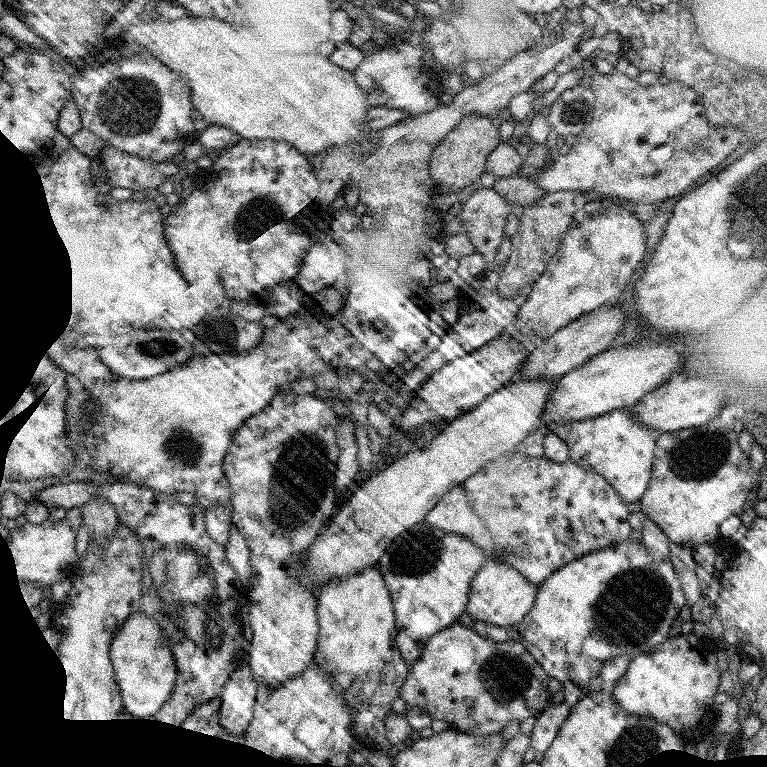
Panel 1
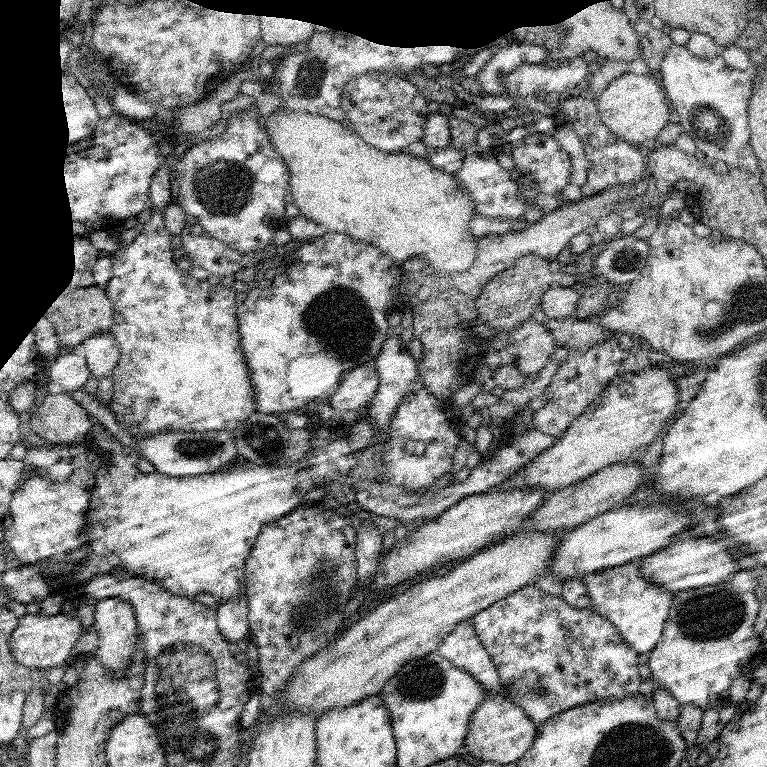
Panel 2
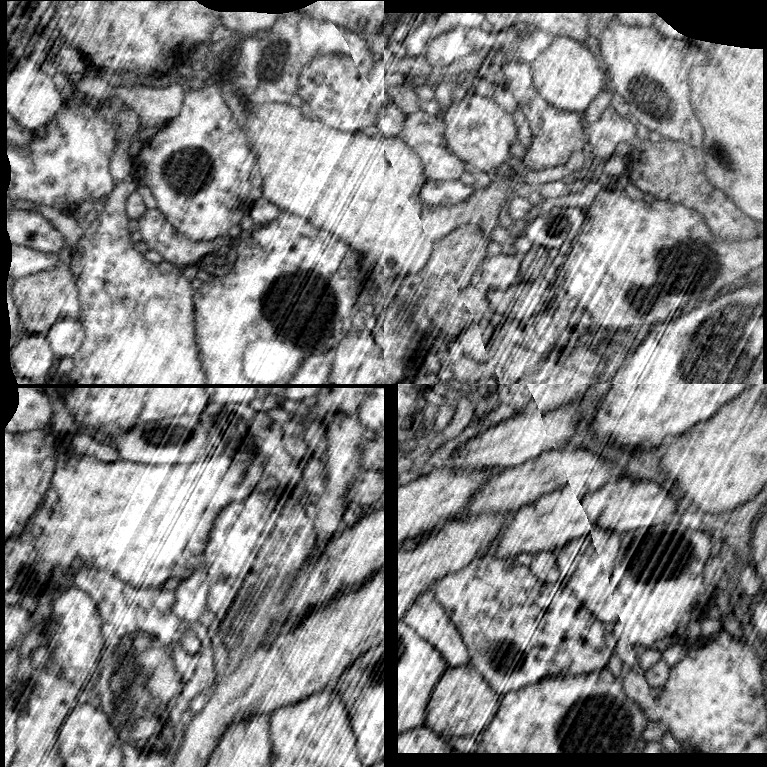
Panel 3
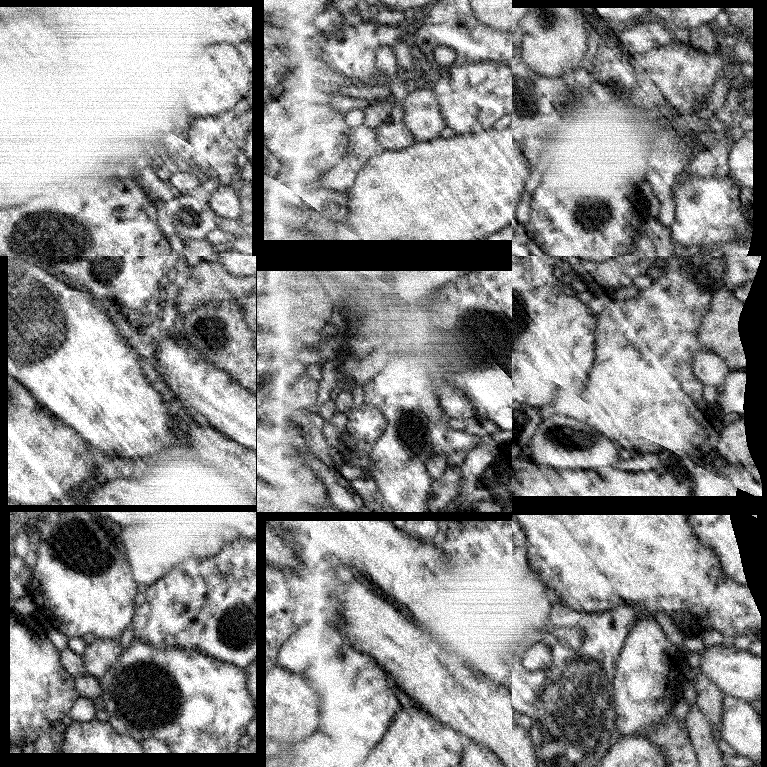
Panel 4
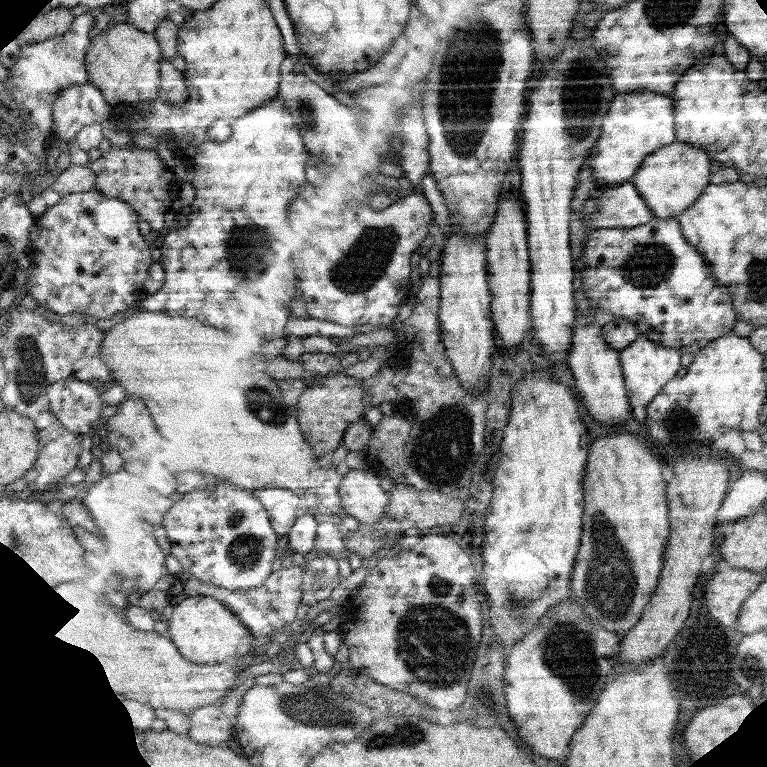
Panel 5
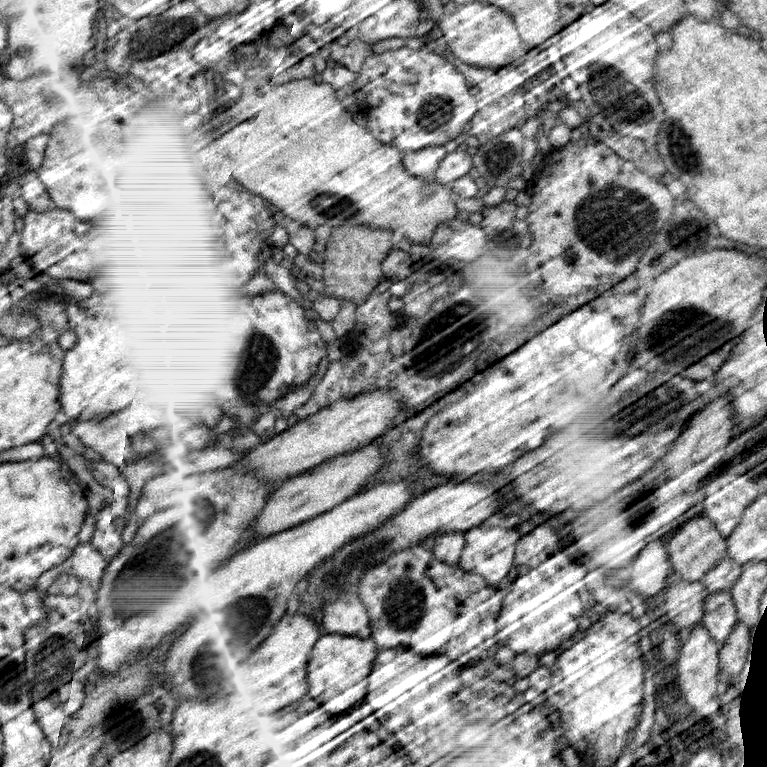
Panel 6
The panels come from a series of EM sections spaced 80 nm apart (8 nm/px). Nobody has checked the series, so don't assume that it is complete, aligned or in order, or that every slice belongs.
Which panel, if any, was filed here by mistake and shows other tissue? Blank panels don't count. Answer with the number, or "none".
none

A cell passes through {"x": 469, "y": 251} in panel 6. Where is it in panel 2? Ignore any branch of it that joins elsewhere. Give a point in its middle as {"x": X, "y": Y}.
{"x": 560, "y": 302}

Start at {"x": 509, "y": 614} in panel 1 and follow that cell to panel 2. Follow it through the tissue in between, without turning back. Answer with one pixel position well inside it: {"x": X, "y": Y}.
{"x": 499, "y": 732}

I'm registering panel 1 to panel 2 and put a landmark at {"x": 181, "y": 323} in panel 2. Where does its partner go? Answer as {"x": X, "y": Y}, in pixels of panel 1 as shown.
{"x": 104, "y": 246}

